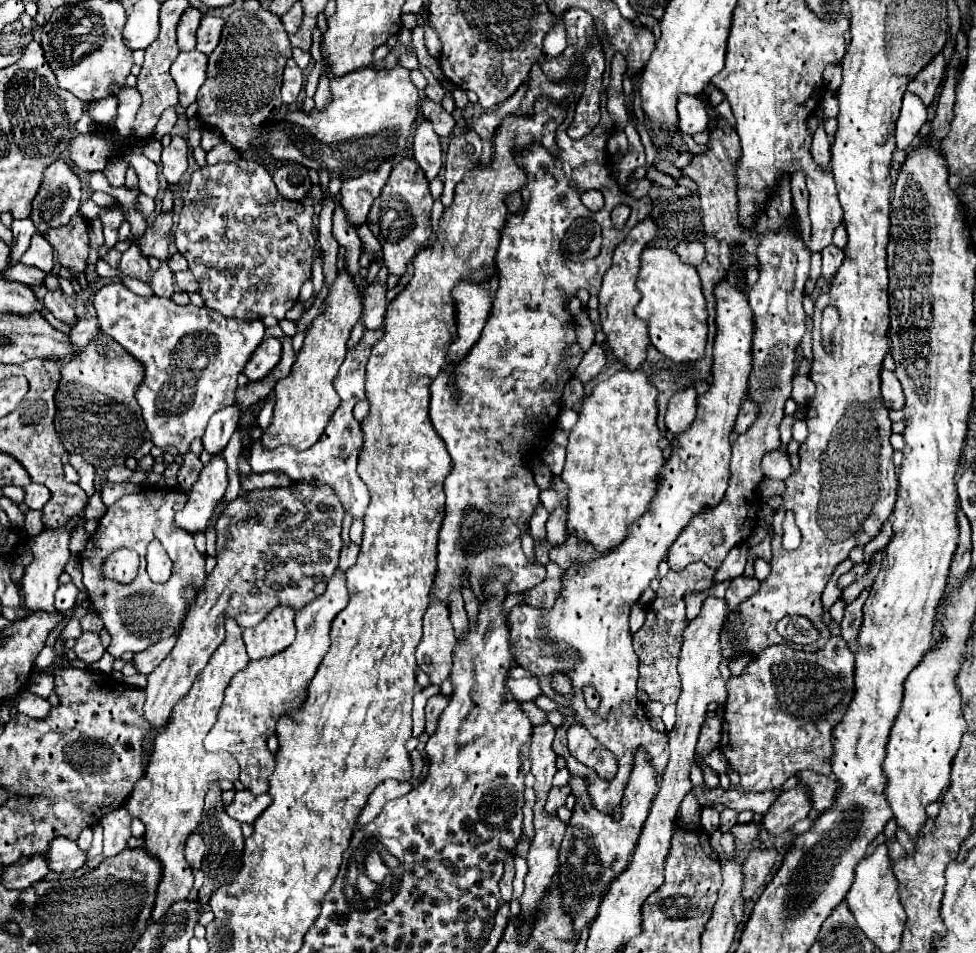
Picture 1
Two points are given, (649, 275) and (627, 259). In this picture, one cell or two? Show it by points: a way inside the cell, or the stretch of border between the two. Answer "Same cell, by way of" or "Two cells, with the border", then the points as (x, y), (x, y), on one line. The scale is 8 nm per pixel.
Two cells, with the border (649, 246), (647, 246), (647, 249), (644, 249), (644, 252), (642, 253), (640, 272), (637, 280), (637, 288), (640, 290), (641, 293), (640, 301)

